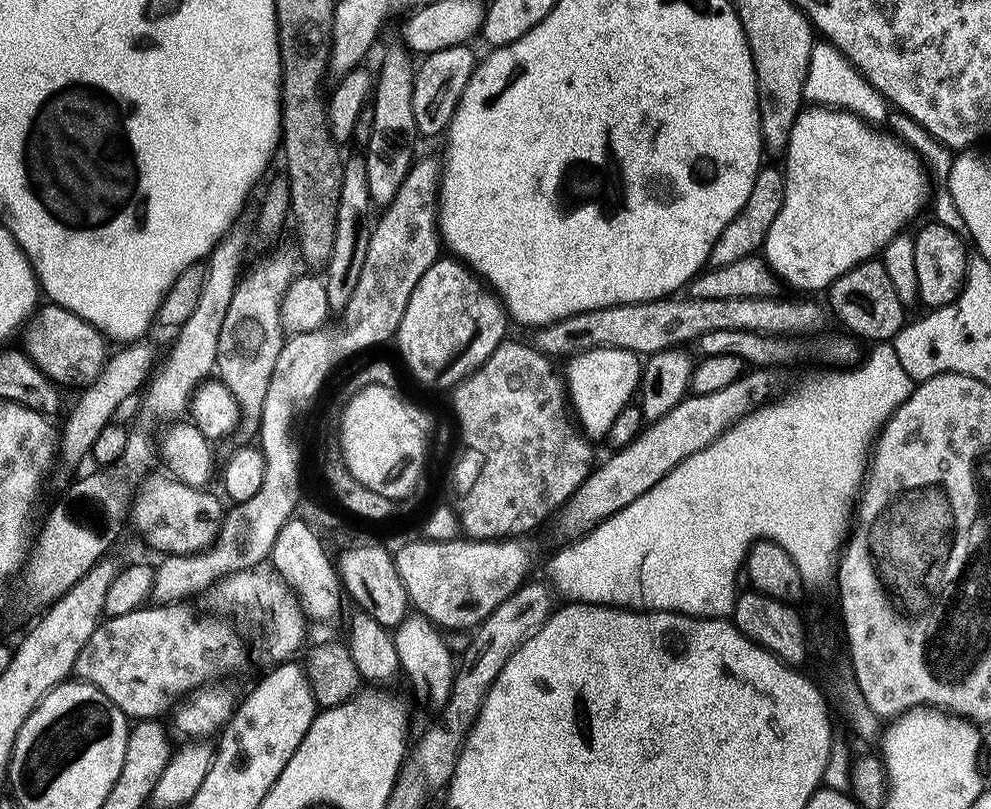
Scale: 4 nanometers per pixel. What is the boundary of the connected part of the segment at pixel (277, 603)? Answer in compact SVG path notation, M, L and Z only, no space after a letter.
M257 566L244 568L241 572L231 572L229 576L223 576L217 580L207 596L209 602L222 611L219 613L228 614L224 612L230 612L234 616L247 616L254 623L260 624L261 630L264 631L264 644L268 647L268 656L272 662L284 662L295 657L292 655L299 650L300 643L304 640L304 624L306 625L304 607L301 606L300 599L292 591L291 585L284 581L271 566Z

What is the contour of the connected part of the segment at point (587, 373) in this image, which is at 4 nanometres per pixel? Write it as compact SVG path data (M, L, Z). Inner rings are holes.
M595 348L567 357L566 364L568 369L565 367L562 375L579 427L589 438L607 437L610 426L614 426L614 418L618 418L620 411L629 407L637 395L641 379L641 357L621 348Z

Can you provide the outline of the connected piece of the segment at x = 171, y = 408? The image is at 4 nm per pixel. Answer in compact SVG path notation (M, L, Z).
M240 220L233 224L207 257L206 286L202 286L198 306L194 309L194 314L190 314L190 318L186 318L186 322L175 333L176 342L168 358L164 365L159 365L158 371L151 377L143 393L144 404L156 420L179 421L189 411L196 389L216 372L218 334L222 334L222 318L226 318L230 298L234 298L236 283L242 274L242 260L250 240L250 232L252 236L251 225L249 228L245 222Z

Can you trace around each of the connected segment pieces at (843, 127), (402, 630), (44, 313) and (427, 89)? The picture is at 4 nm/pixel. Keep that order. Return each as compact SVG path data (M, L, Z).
M808 106L796 116L796 121L792 127L792 133L788 139L786 157L788 156L788 168L783 169L784 173L784 201L782 210L774 218L774 226L764 239L762 257L773 275L780 282L788 283L792 288L801 288L804 294L820 294L836 281L846 270L858 266L863 260L873 259L877 254L883 253L885 246L894 237L901 235L904 228L920 211L924 208L924 203L928 200L928 172L924 169L922 161L916 157L916 152L912 148L907 148L900 140L895 140L892 136L887 136L884 132L879 132L879 127L871 123L865 123L855 113L844 111L838 107Z
M410 614L391 635L397 648L397 658L400 659L399 671L403 677L408 678L408 684L412 687L417 702L433 710L444 708L450 698L457 665L454 663L454 653L448 648L441 629L424 616Z
M51 302L45 303L24 325L23 336L22 351L40 367L42 374L46 374L58 386L69 384L70 387L76 388L75 390L83 390L94 383L98 376L102 374L104 365L110 355L110 348L108 348L110 347L110 341L99 328L95 328L93 324L86 322L86 318L78 318L78 314Z
M467 43L450 46L425 55L420 60L421 64L419 61L414 82L414 122L421 137L436 136L439 132L441 135L452 121L458 102L478 63L478 56L469 48Z

